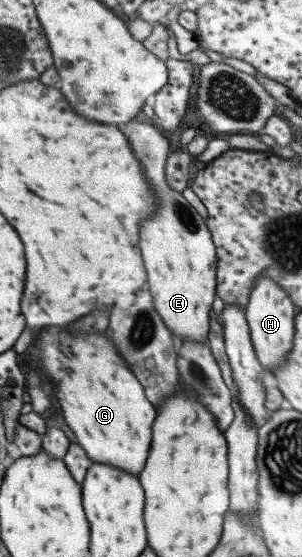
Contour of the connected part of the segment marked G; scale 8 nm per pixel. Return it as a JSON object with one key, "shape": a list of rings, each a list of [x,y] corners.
{"shape":[[[42,331],[36,339],[40,341],[40,353],[36,347],[29,349],[36,355],[32,366],[40,370],[41,379],[52,382],[54,399],[60,405],[64,423],[88,459],[138,477],[148,455],[156,409],[146,399],[142,385],[132,375],[126,361],[118,355],[112,343],[104,341],[104,335],[98,333],[80,339]]]}

